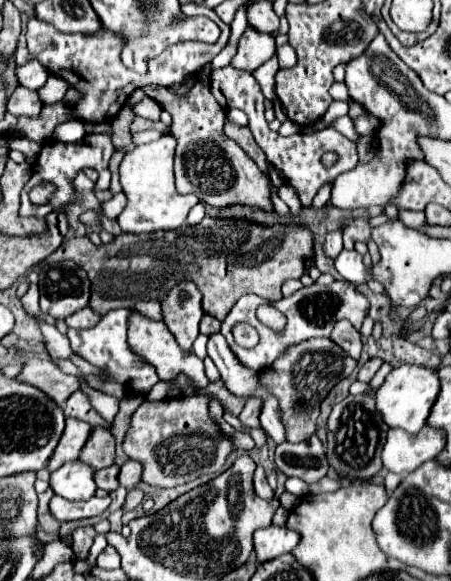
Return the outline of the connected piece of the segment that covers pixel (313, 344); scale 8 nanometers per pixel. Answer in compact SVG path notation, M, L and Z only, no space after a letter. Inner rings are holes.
M309 339L287 349L271 367L263 369L261 381L271 387L271 391L275 391L275 397L279 399L281 421L285 425L285 437L289 443L299 443L315 433L321 401L341 379L349 377L355 367L357 361L351 359L331 339Z

